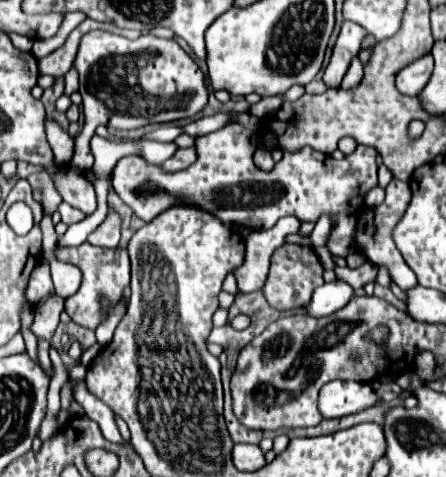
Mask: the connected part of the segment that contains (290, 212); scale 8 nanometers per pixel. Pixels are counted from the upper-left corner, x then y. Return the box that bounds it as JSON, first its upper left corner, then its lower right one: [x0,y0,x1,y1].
[112,124,378,256]

